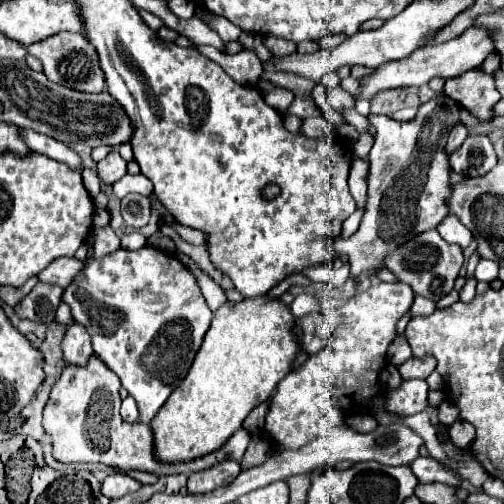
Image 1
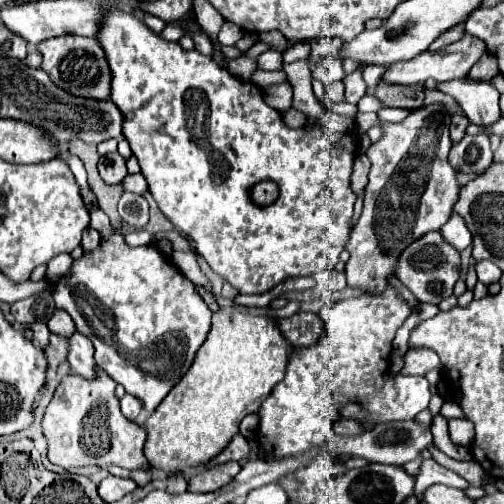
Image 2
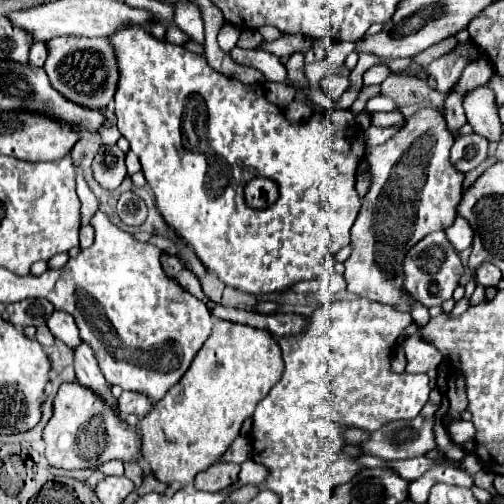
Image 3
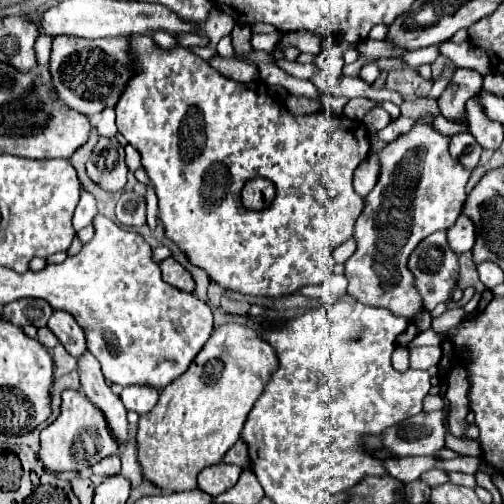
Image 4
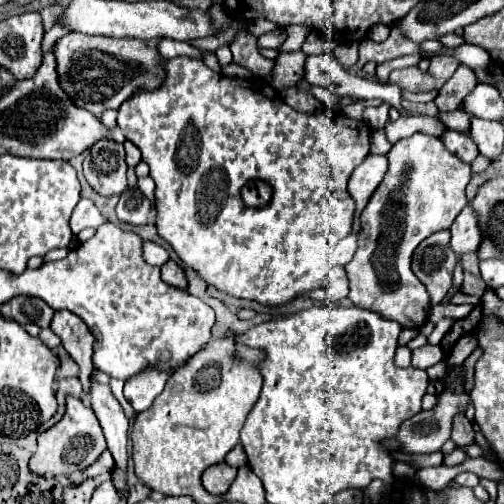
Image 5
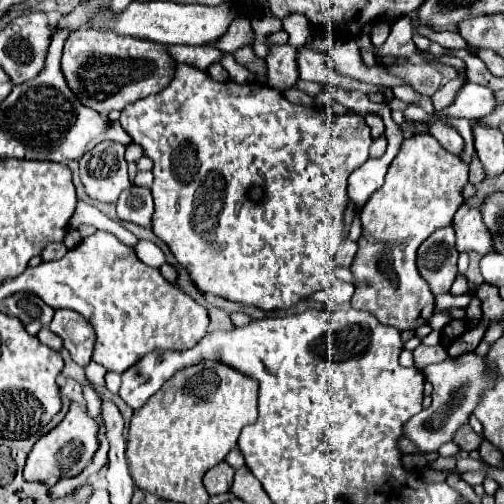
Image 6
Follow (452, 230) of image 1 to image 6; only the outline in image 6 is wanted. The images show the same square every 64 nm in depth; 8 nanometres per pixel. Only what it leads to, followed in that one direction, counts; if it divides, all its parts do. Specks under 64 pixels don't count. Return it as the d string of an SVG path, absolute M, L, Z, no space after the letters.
M464 204L452 222L456 232L456 250L458 252L478 252L480 256L492 250L492 240L488 236L488 228L484 228L482 216L476 208Z

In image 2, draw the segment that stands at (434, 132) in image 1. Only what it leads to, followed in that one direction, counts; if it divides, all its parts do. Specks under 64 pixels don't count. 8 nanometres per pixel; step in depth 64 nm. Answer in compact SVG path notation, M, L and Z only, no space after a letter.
M424 108L412 112L398 124L380 122L376 112L358 112L356 122L378 124L382 128L382 138L366 152L372 168L364 192L364 210L344 246L350 254L350 260L346 262L348 286L360 286L366 292L380 292L380 288L386 288L386 278L394 274L400 252L422 234L440 230L452 214L460 186L456 182L456 172L448 164L450 138L446 128L450 122L428 116L420 126L418 114L422 110Z

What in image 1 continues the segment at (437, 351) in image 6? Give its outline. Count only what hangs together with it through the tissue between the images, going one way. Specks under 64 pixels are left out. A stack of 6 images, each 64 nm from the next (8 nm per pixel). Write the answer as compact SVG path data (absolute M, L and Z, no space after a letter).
M412 356L412 358L410 358L408 362L404 362L398 370L400 370L400 374L402 374L404 380L412 380L412 378L426 380L426 378L434 372L434 368L436 368L436 360L432 360L430 356L424 358L424 360L416 360L416 358Z

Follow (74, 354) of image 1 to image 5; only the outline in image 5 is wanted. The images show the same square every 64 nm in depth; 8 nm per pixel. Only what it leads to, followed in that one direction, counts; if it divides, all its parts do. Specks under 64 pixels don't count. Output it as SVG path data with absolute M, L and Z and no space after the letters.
M90 376L90 384L92 386L88 390L88 402L100 420L100 426L108 440L108 450L112 452L112 456L116 460L112 480L120 488L120 492L124 492L124 496L128 496L128 488L124 482L124 470L126 470L126 458L128 458L126 442L128 442L130 422L128 422L120 402L114 398L110 386L104 386L96 380L92 380L92 376Z

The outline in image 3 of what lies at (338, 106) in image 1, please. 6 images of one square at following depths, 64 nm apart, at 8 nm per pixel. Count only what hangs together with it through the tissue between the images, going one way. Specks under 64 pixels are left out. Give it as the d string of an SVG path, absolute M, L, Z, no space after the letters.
M328 76L320 82L320 86L328 94L328 98L338 100L342 96L342 92L350 86L350 82L348 82L348 78L342 78L342 76Z

